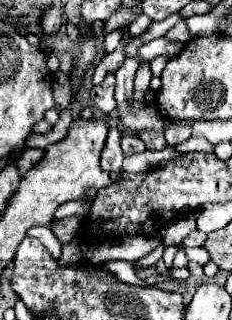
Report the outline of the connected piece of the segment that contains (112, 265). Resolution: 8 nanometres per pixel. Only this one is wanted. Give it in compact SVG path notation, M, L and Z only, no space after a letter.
M107 261L101 265L103 271L109 271L111 275L115 275L119 281L123 283L131 283L131 285L145 285L137 275L135 275L135 265L129 261Z

